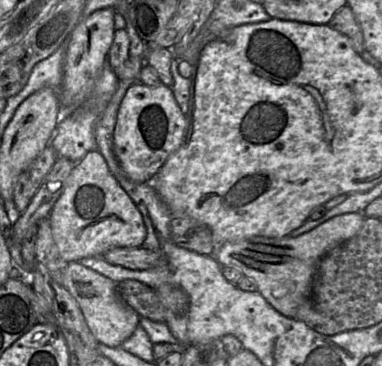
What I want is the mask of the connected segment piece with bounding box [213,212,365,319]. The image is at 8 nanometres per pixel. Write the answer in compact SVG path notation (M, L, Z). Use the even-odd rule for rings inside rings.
M345 213L325 221L298 237L267 238L256 236L219 245L213 256L222 266L238 268L253 279L257 291L282 315L295 319L298 307L312 296L319 261L332 249L355 236L365 221L362 213Z

